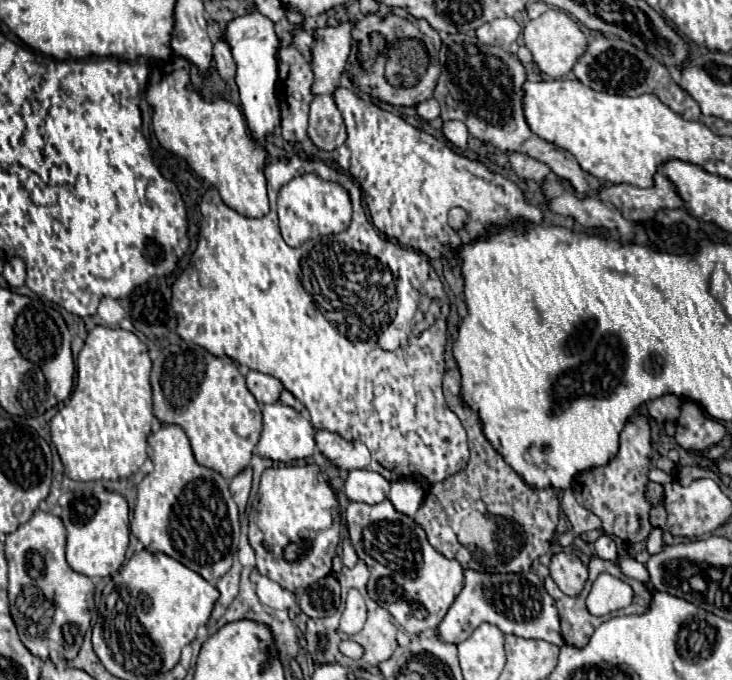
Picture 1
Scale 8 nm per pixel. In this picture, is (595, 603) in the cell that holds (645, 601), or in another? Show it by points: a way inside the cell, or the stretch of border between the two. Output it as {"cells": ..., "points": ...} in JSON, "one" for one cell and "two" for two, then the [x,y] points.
{"cells":"two","points":[[613,614],[631,605],[634,597],[634,589],[631,589],[628,582],[620,580],[619,577]]}

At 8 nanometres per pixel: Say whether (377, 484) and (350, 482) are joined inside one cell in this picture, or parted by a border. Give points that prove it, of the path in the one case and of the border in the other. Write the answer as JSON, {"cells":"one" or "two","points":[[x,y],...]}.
{"cells":"one","points":[[353,479]]}

